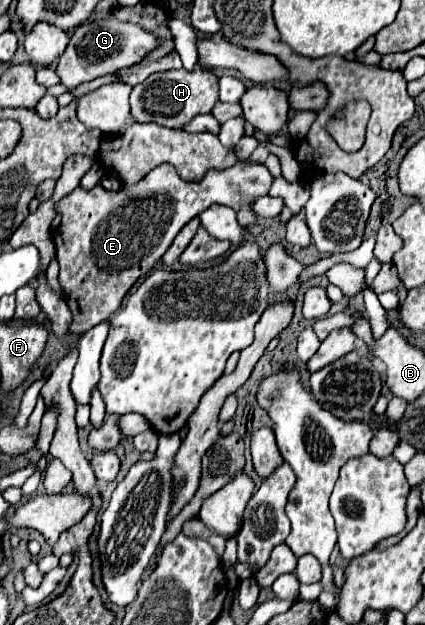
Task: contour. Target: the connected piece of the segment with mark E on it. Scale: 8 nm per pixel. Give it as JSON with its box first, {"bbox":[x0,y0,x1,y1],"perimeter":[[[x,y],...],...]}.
{"bbox":[52,161,274,333],"perimeter":[[[238,161],[230,169],[224,171],[208,171],[202,181],[198,183],[184,183],[172,165],[162,163],[160,167],[154,167],[140,183],[136,185],[124,185],[122,191],[106,191],[104,187],[96,185],[90,191],[74,189],[70,195],[66,195],[58,205],[56,211],[60,215],[60,223],[52,227],[52,239],[56,245],[56,257],[60,261],[60,283],[66,289],[66,303],[74,315],[72,331],[86,333],[94,325],[106,321],[120,305],[124,295],[130,291],[130,287],[146,275],[158,259],[168,251],[174,237],[180,233],[180,229],[196,215],[200,215],[204,209],[208,209],[214,203],[228,205],[238,213],[238,221],[244,227],[256,225],[258,215],[252,211],[252,203],[264,195],[268,195],[270,185],[274,177],[270,175],[268,167],[264,163],[250,163],[250,161]]]}

